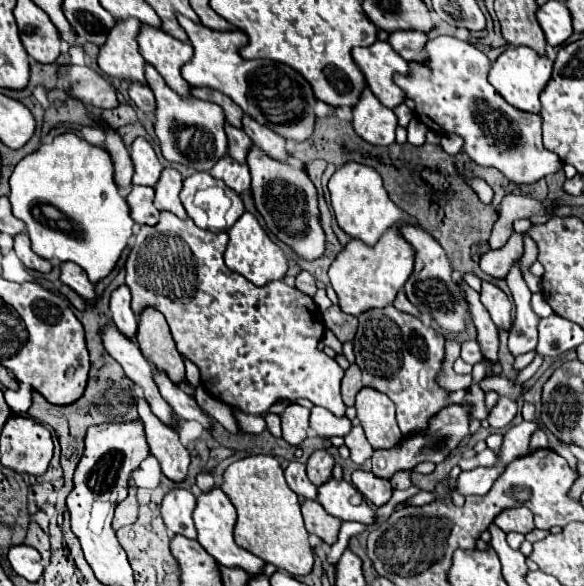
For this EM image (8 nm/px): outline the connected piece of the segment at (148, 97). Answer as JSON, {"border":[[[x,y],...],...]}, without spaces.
{"border":[[[128,81],[128,85],[130,85],[130,89],[128,89],[130,99],[136,103],[136,107],[138,107],[140,111],[144,111],[144,113],[154,113],[154,109],[156,109],[156,99],[154,99],[152,89],[146,87],[146,85],[142,85],[142,83],[130,83],[130,81]]]}

